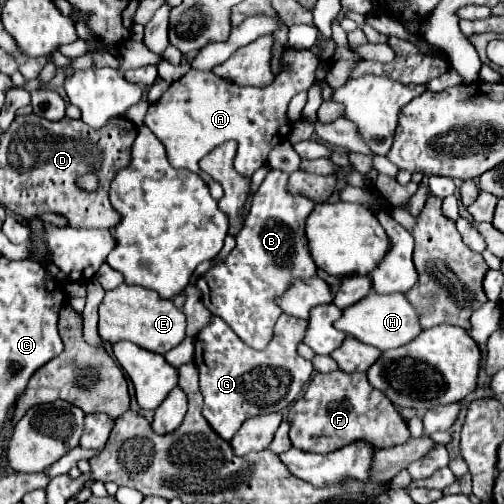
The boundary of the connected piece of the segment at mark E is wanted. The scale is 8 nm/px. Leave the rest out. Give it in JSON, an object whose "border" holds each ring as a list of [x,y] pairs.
{"border":[[[121,284],[105,292],[99,306],[99,334],[107,344],[129,340],[145,350],[165,354],[185,338],[185,314],[171,300],[161,300],[153,290]]]}

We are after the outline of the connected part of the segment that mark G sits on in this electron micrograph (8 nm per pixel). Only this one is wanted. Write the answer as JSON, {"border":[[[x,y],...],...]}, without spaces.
{"border":[[[281,314],[277,324],[275,324],[275,336],[273,336],[271,344],[265,350],[249,348],[229,328],[229,324],[225,324],[225,320],[221,320],[219,316],[213,316],[211,322],[205,328],[199,330],[199,334],[195,336],[195,364],[199,366],[199,386],[201,386],[201,394],[203,394],[203,400],[205,400],[203,416],[209,422],[209,426],[223,440],[231,440],[233,434],[241,428],[241,424],[247,418],[253,418],[253,416],[259,416],[259,414],[281,412],[291,402],[295,402],[299,398],[303,386],[307,384],[307,380],[313,372],[313,364],[309,360],[303,360],[297,354],[297,344],[303,340],[305,326],[307,326],[307,320]]]}

